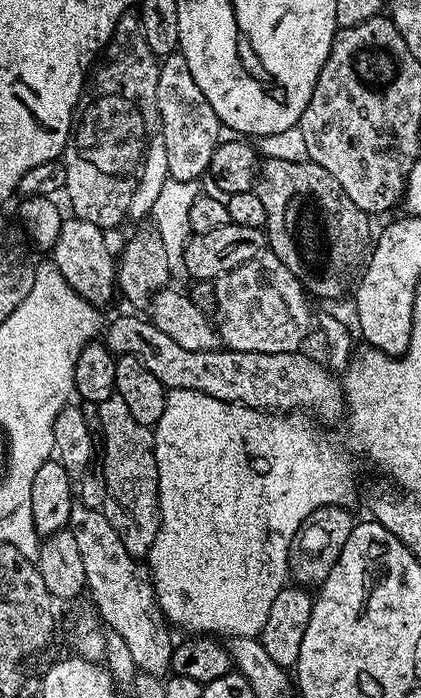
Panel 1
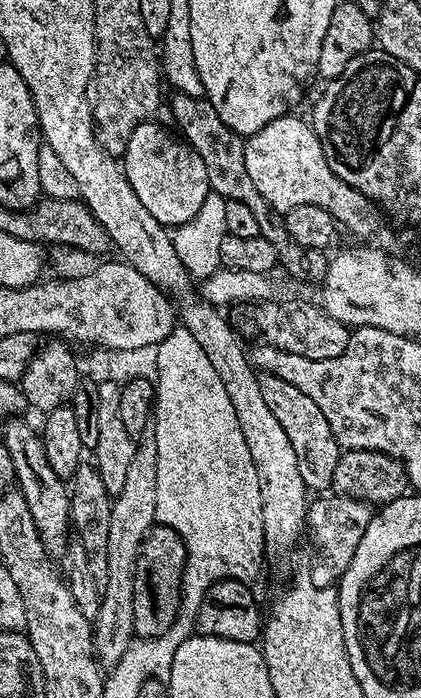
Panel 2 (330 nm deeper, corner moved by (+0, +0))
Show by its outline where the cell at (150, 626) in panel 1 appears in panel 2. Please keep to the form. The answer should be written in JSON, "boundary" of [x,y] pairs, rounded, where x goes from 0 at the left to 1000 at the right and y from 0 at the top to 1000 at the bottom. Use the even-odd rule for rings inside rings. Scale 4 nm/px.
{"boundary":[[[363,755],[335,777],[316,817],[316,903],[325,913],[380,911],[409,894],[428,870],[437,798],[437,778],[409,756]]]}

